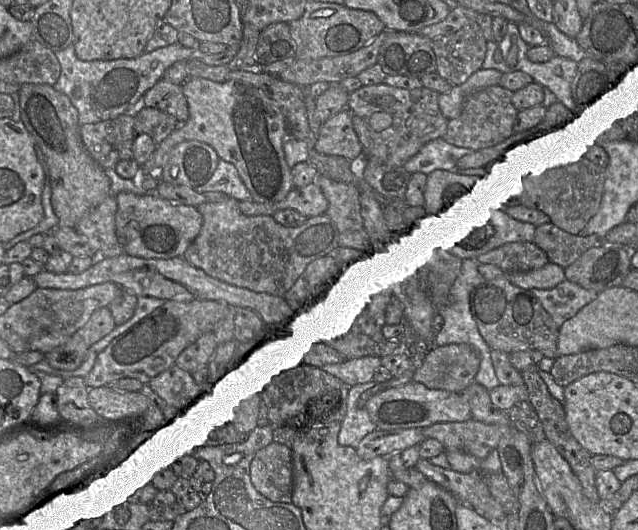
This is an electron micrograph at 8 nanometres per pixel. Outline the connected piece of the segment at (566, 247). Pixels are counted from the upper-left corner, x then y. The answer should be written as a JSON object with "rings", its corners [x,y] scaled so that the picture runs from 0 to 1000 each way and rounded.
{"rings":[[[856,404],[832,423],[839,428],[834,457],[854,475],[861,494],[881,506],[897,498],[922,470],[944,464],[937,443],[895,442],[867,423]]]}

